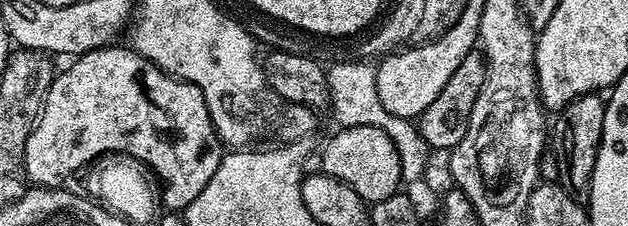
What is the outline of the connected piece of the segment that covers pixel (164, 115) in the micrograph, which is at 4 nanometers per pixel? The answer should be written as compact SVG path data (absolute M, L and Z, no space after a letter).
M117 47L85 52L66 72L54 75L33 133L49 136L53 140L49 152L61 152L61 160L80 162L101 148L129 148L129 152L145 156L169 180L165 200L184 210L203 194L203 186L219 170L223 155L207 102L194 84L164 72L132 47Z

